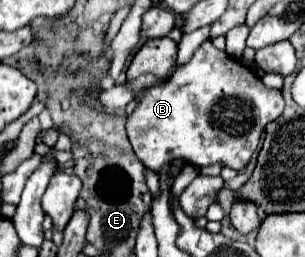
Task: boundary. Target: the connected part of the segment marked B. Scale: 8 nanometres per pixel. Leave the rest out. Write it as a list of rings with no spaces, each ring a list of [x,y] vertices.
[[[208,40],[168,82],[146,90],[136,100],[136,110],[126,118],[128,140],[138,160],[156,172],[176,158],[196,166],[224,162],[240,172],[258,148],[266,124],[284,110],[280,90],[266,88],[248,66],[216,50]]]

